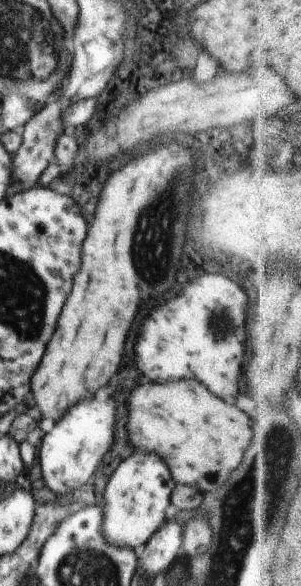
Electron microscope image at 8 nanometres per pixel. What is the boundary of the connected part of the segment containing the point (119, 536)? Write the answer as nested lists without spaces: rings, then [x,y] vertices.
[[[136,450],[119,464],[107,484],[102,520],[104,539],[110,545],[133,550],[145,546],[166,521],[165,510],[176,485],[164,460],[153,453]]]

